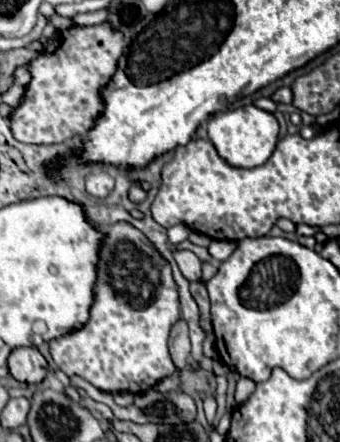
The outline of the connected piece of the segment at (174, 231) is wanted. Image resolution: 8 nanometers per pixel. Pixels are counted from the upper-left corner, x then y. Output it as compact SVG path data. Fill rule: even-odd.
M179 224L179 226L175 226L175 228L169 228L167 230L167 238L169 238L169 246L171 246L171 250L175 252L177 250L177 244L179 242L183 242L187 236L189 236L189 228L187 226L183 226L183 224Z

